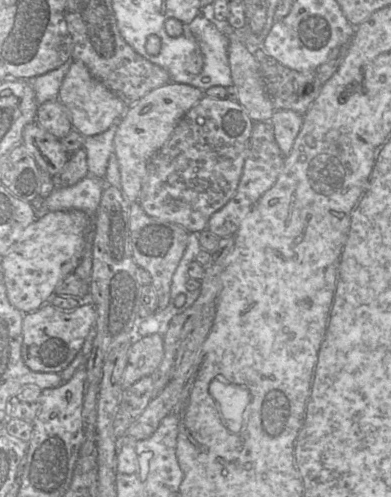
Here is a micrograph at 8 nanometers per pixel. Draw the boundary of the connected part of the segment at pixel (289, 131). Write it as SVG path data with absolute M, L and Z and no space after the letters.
M288 109L275 110L270 120L274 130L275 140L287 157L294 145L303 124L304 116Z

